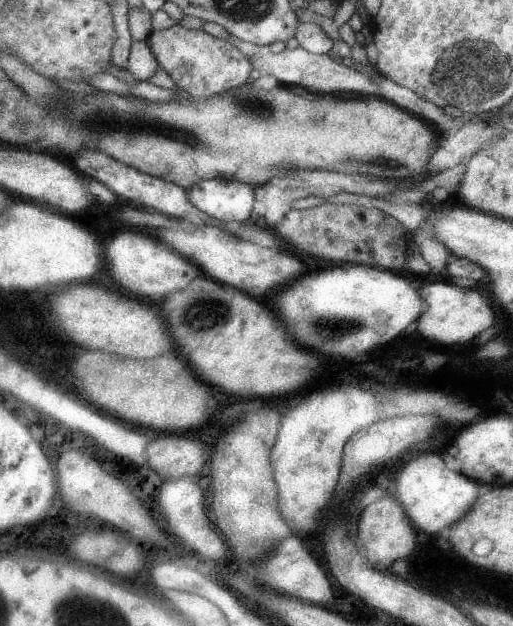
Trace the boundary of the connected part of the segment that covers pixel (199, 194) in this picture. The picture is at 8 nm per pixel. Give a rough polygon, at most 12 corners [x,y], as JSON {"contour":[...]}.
{"contour":[[201,181],[190,202],[226,224],[254,214],[254,186]]}

